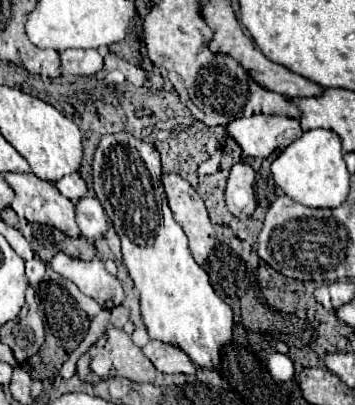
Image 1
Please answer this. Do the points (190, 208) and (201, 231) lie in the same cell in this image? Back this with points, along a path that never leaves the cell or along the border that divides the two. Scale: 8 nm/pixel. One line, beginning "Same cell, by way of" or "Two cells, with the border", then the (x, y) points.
Same cell, by way of (196, 220)

